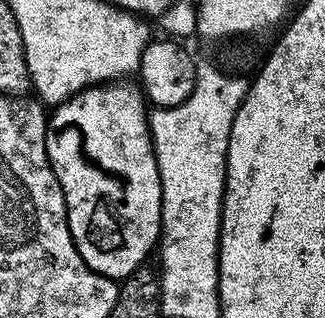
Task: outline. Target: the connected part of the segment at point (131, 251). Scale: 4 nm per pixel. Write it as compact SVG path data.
M130 83L91 85L57 106L46 126L48 159L64 191L74 245L92 271L111 279L125 279L143 268L142 260L155 252L162 235L162 184L150 141L148 105L135 86L134 90L126 84Z

